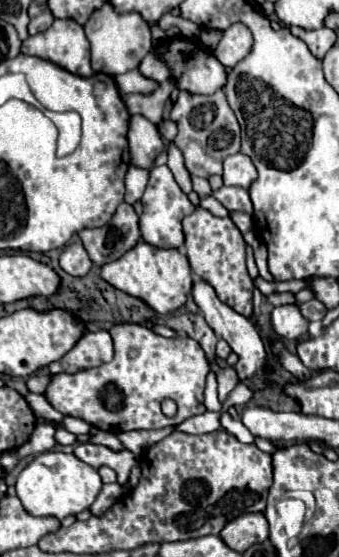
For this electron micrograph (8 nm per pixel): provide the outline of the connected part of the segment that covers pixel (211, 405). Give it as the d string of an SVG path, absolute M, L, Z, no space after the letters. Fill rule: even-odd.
M211 371L207 375L207 389L205 389L205 407L207 411L221 411L223 405L217 399L217 381L215 381L215 373Z

